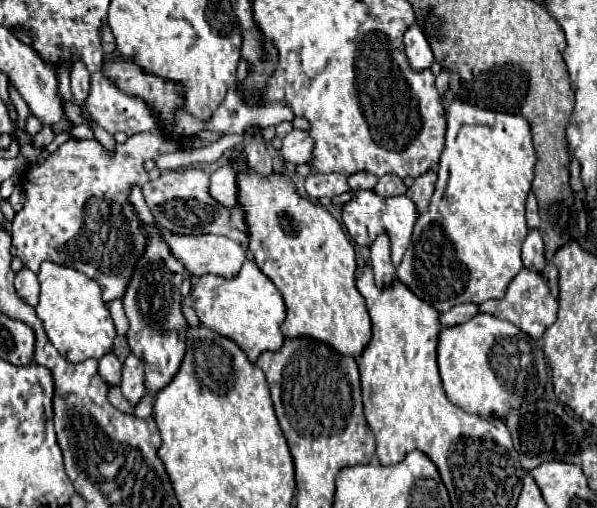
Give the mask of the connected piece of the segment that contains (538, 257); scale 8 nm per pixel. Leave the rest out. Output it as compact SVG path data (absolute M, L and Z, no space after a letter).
M532 229L522 245L522 263L526 269L536 273L544 269L544 243L538 229Z

